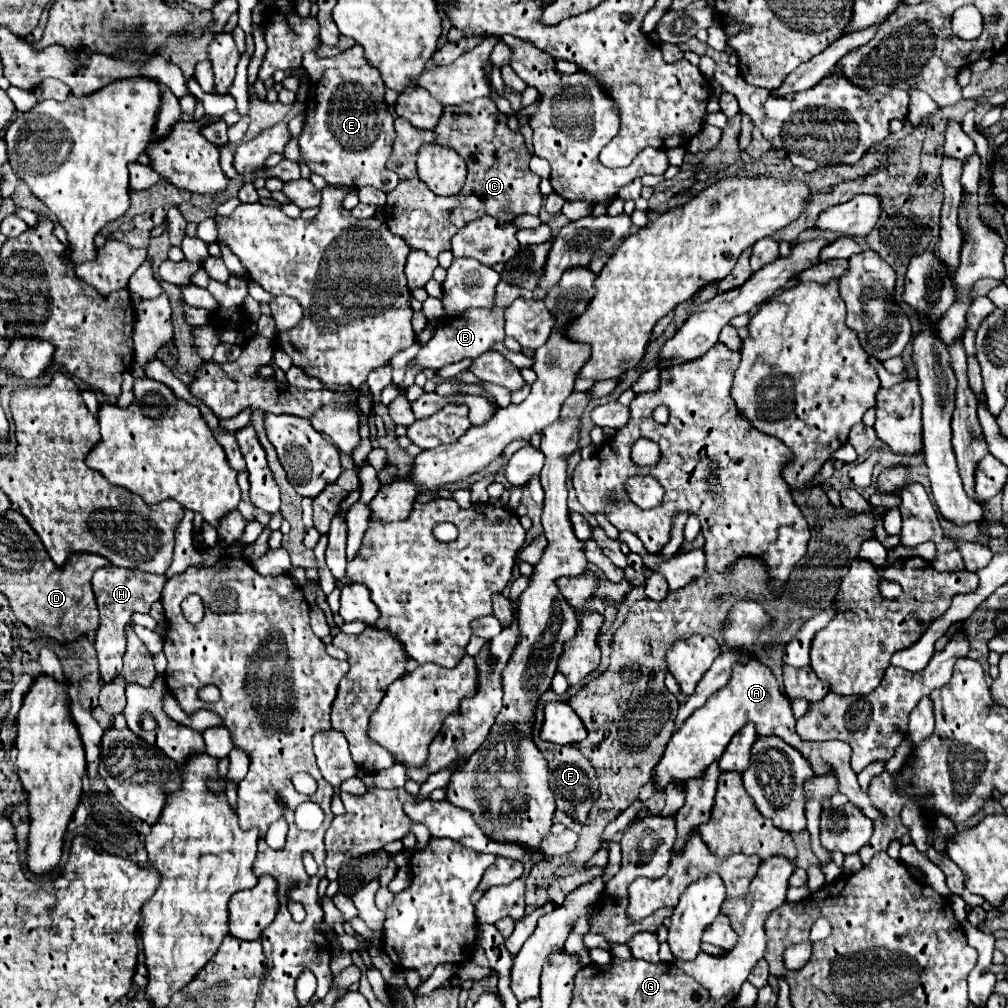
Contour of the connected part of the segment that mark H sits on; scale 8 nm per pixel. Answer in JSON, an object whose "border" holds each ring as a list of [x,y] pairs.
{"border":[[[102,566],[92,576],[92,588],[96,594],[98,610],[100,610],[100,628],[94,638],[94,648],[98,652],[100,664],[100,680],[102,684],[112,682],[122,672],[122,656],[126,652],[126,628],[132,626],[134,612],[150,612],[152,602],[160,600],[162,588],[166,584],[166,576],[154,576],[138,570],[124,570],[116,566]]]}

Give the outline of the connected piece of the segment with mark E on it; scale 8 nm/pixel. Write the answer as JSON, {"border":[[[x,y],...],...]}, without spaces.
{"border":[[[354,44],[332,58],[320,58],[318,54],[304,56],[302,66],[310,76],[310,98],[306,100],[306,122],[298,140],[300,160],[308,164],[312,174],[322,176],[328,184],[350,188],[374,186],[386,194],[392,192],[398,184],[398,176],[386,168],[386,160],[392,154],[396,138],[394,120],[390,112],[378,114],[368,106],[386,102],[382,78],[376,68],[366,64],[362,46]]]}

